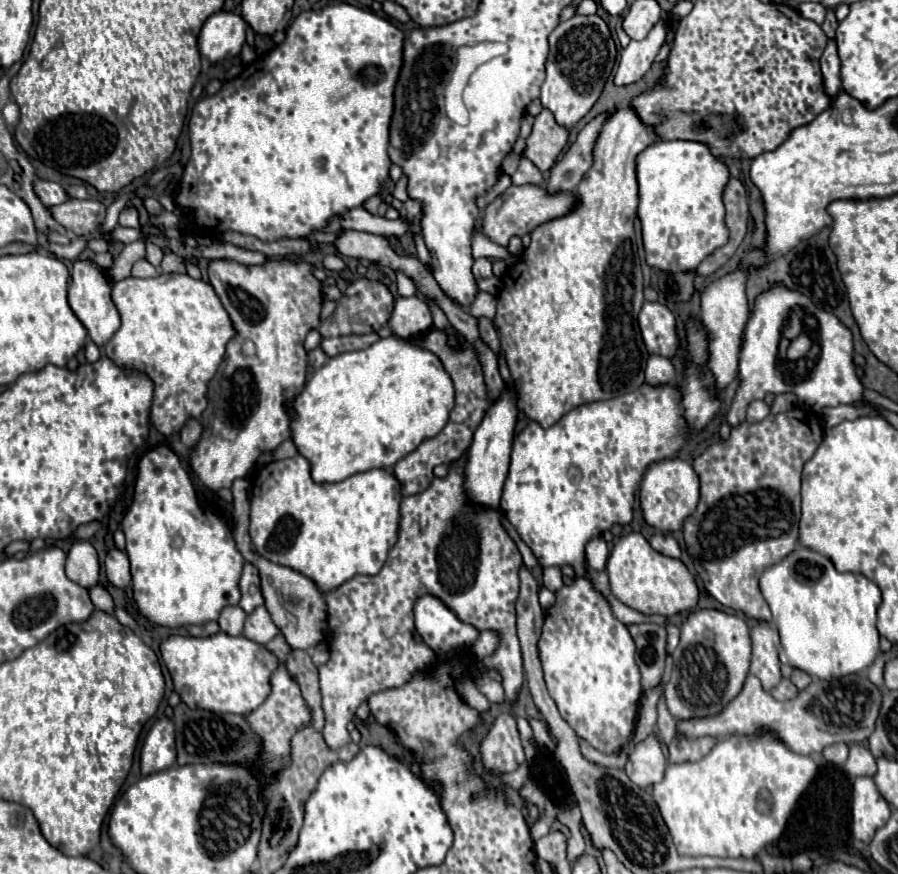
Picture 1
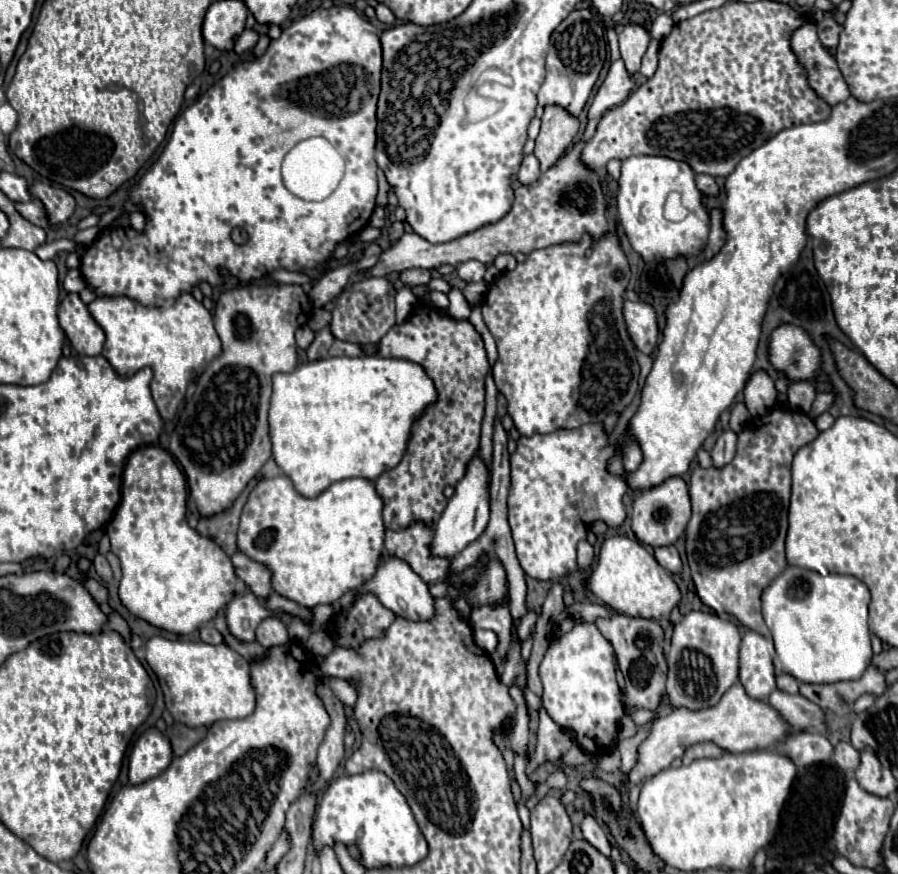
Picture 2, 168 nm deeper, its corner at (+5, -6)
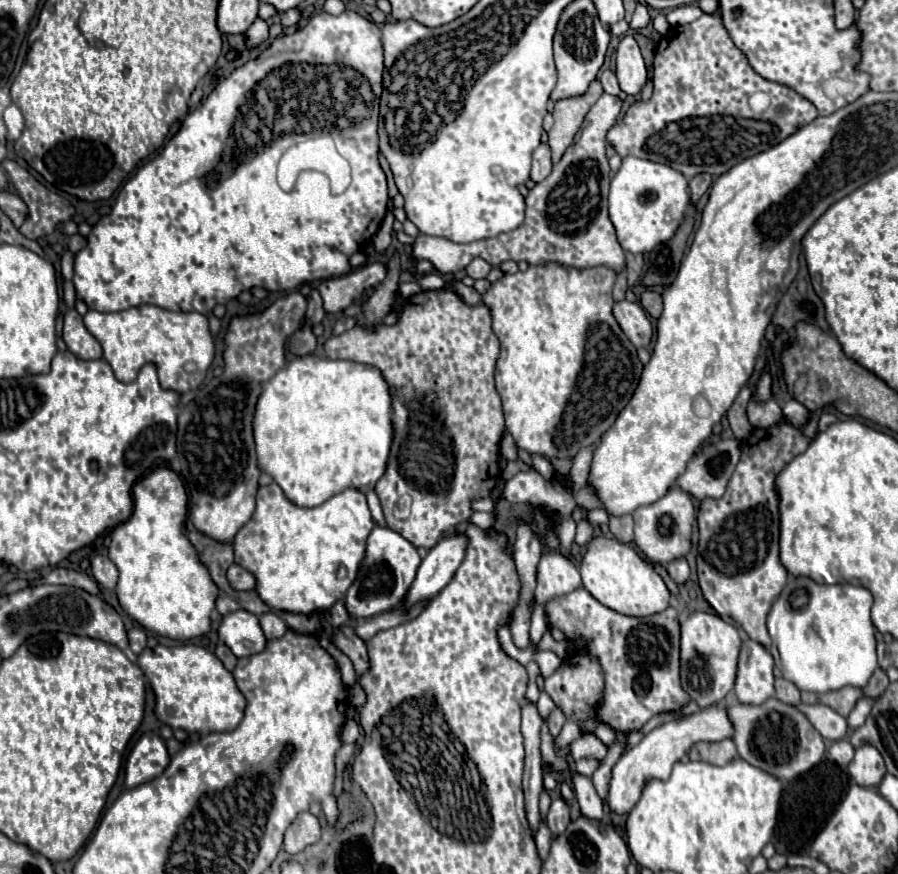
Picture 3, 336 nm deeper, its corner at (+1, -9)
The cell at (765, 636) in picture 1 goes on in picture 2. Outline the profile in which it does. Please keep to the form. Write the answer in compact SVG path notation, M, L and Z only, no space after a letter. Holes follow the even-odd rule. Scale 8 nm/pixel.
M747 631L739 649L739 683L751 699L767 701L775 691L773 658L775 648L772 639L755 631Z

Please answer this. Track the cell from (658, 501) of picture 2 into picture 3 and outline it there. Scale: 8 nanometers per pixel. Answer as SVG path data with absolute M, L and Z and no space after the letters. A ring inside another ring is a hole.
M677 486L671 488L661 500L657 500L649 506L639 506L633 512L633 520L635 520L635 538L633 540L649 560L667 564L689 552L691 530L693 530L693 522L695 522L695 508L693 508L689 494L679 490Z

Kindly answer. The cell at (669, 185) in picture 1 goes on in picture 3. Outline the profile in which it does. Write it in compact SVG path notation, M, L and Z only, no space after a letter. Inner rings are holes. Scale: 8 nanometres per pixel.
M635 156L623 158L623 164L615 174L615 178L611 180L611 190L609 190L609 216L617 230L617 238L623 250L633 254L643 254L671 240L681 220L685 218L689 202L691 194L687 190L687 178L683 178L679 170L651 160L641 160ZM667 210L673 214L671 222L665 222Z

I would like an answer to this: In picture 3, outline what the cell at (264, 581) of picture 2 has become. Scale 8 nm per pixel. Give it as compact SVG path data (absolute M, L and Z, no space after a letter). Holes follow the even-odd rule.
M233 564L227 570L227 578L229 578L229 582L231 582L231 586L235 590L255 590L255 586L257 586L255 576L249 570L245 570L245 568L237 566L237 564Z

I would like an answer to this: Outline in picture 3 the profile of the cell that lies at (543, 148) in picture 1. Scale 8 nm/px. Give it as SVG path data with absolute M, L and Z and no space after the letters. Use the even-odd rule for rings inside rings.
M595 80L595 82L591 82L587 94L555 102L555 110L553 110L555 124L547 132L547 136L549 136L547 144L551 148L553 162L561 160L561 156L567 150L567 146L573 142L575 132L583 124L583 118L587 116L587 112L591 110L591 106L597 102L597 98L601 94L603 94L603 88L601 88L599 80Z

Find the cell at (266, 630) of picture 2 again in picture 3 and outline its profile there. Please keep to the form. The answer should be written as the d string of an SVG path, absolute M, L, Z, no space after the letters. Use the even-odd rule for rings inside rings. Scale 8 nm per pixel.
M271 612L261 614L261 616L259 616L259 622L261 622L261 628L263 628L267 640L281 638L281 636L287 632L287 624L285 624L279 616L275 616L275 614L271 614Z

